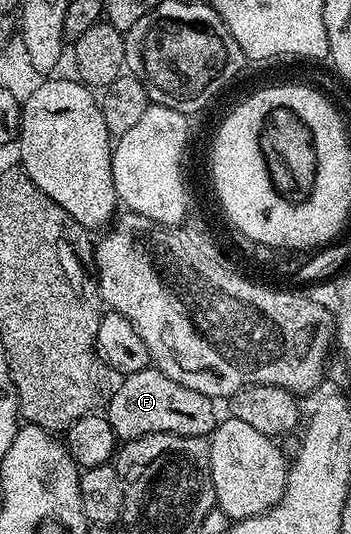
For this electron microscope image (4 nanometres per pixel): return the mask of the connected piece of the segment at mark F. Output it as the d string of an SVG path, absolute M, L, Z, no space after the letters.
M155 366L143 367L138 373L123 376L119 382L116 392L109 397L106 408L117 440L141 439L158 433L208 437L216 429L218 416L214 400L198 393L198 389L186 389L186 385L170 381L170 377L156 370Z

